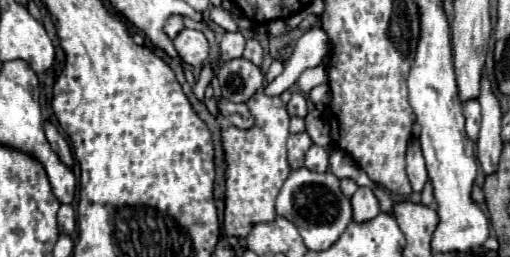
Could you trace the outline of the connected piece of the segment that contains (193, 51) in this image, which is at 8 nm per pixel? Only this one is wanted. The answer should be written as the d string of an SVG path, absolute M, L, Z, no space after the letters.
M182 29L178 37L172 41L180 59L192 67L202 67L210 57L210 45L204 33L194 29Z

